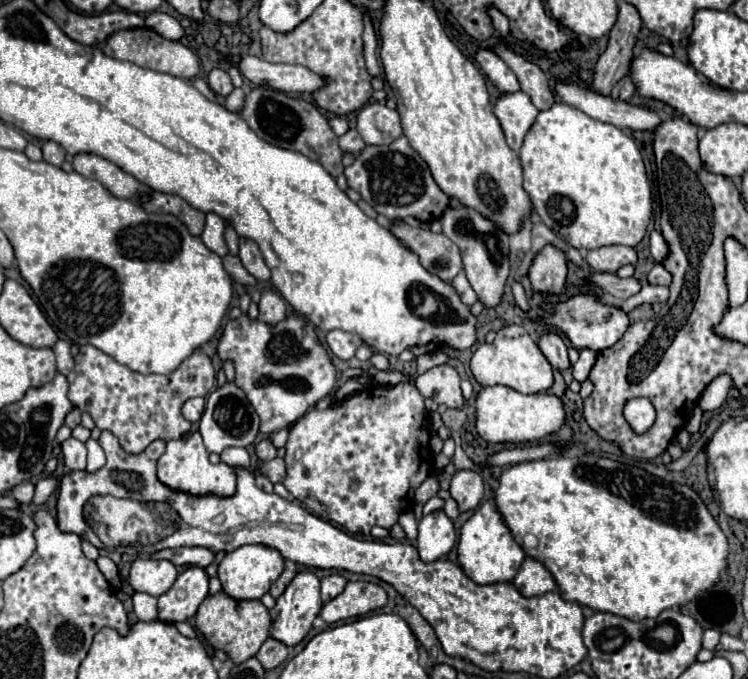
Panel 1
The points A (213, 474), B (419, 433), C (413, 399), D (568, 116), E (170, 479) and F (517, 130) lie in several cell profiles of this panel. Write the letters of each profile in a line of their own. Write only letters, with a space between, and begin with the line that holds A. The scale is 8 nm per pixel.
A E
B C
D
F

